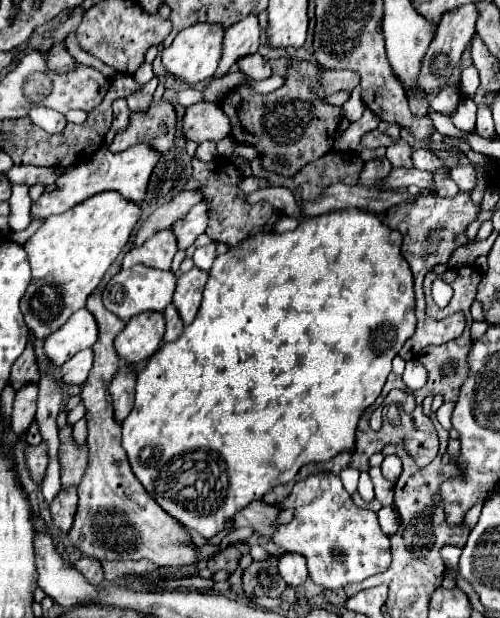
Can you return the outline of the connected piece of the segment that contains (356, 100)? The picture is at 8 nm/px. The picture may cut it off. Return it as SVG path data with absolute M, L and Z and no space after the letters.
M357 85L351 93L351 99L343 105L345 109L345 117L351 119L351 121L359 121L361 115L363 115L363 109L365 109L365 103L361 99L361 85Z

